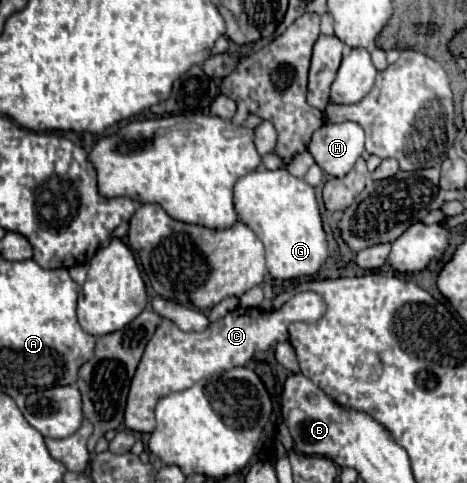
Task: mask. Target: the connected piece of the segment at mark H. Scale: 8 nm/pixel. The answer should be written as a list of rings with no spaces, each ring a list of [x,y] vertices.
[[[355,122],[323,124],[313,134],[307,150],[329,176],[343,178],[365,150],[365,132]]]

